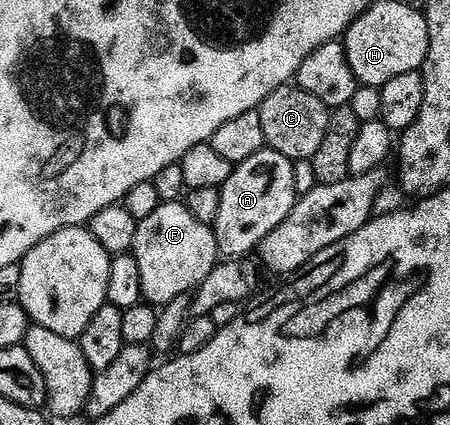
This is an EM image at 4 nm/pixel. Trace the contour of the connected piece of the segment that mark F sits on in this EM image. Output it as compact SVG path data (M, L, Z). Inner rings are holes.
M160 201L157 212L141 220L137 228L134 256L141 268L141 288L144 299L156 308L162 308L177 296L199 289L206 277L221 262L219 245L212 227L206 226L182 201Z

